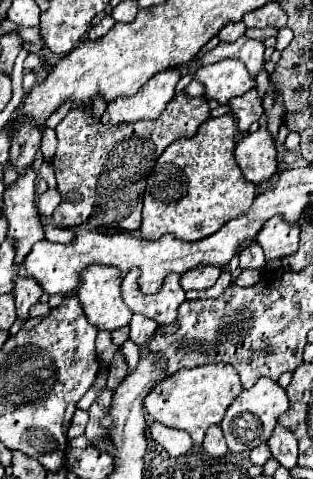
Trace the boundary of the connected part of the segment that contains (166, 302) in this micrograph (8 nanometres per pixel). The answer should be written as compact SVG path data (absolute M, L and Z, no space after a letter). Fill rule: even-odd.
M132 270L122 280L122 300L132 310L146 318L156 320L160 326L168 326L176 320L178 306L186 300L180 288L178 274L170 274L166 282L162 284L162 290L158 294L142 294L136 284L138 270Z

